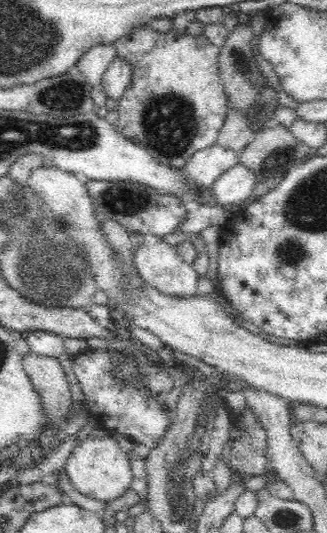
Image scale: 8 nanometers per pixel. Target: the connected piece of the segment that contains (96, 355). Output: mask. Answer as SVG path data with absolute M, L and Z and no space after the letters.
M88 348L73 359L75 378L82 389L90 415L94 416L109 432L119 432L148 448L156 448L162 435L170 426L172 414L167 411L166 405L160 404L158 395L145 390L141 382L132 378L128 384L121 384L111 376L112 369L113 360L109 351L102 349Z

